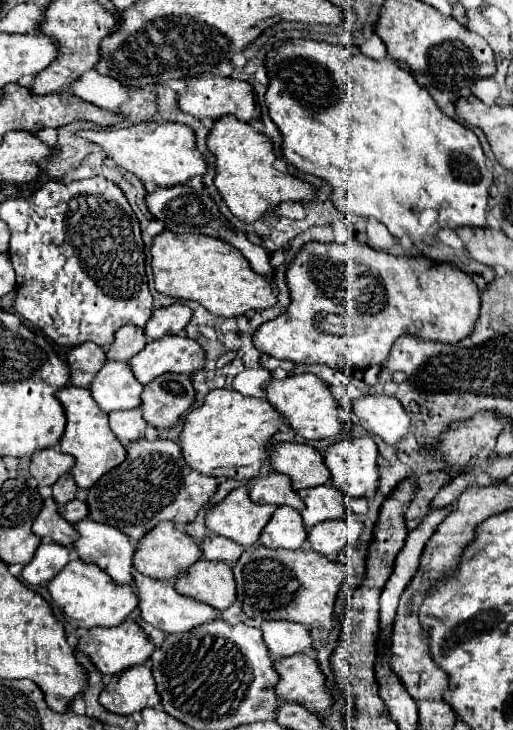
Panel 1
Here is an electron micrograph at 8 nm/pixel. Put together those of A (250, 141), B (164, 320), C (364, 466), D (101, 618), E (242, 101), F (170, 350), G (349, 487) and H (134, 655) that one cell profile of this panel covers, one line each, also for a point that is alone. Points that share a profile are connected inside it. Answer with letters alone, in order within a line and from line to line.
A
B
C G
D
E
F
H

